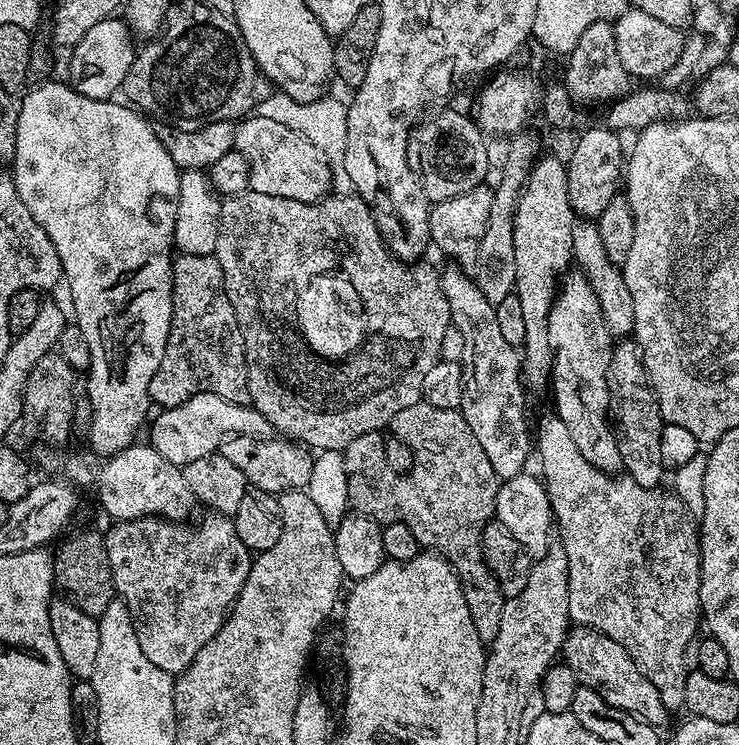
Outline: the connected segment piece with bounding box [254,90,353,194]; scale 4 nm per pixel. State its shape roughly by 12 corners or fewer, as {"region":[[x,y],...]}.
{"region":[[272,90],[254,112],[298,130],[332,167],[333,189],[353,191],[344,165],[348,104],[298,102]]}

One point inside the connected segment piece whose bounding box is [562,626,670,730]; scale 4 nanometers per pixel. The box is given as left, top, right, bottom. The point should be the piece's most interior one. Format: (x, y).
(599, 664)

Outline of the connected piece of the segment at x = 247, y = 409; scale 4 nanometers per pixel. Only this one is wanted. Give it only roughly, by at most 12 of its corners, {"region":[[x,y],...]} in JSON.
{"region":[[209,392],[165,408],[150,447],[181,466],[231,436],[266,440],[251,403]]}

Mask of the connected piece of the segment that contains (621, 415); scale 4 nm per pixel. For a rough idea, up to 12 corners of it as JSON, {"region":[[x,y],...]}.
{"region":[[635,339],[613,347],[610,412],[623,471],[661,487],[665,423]]}

